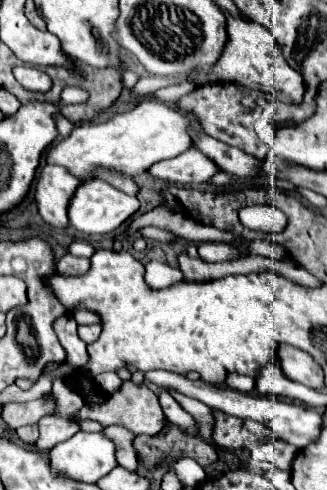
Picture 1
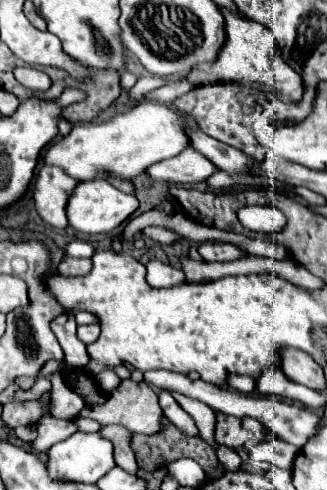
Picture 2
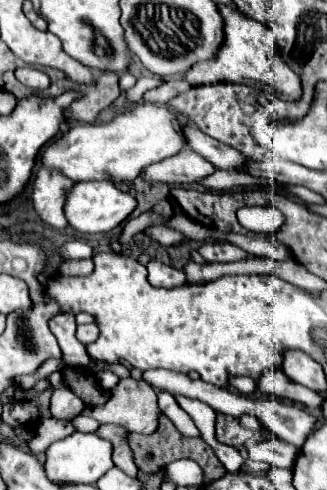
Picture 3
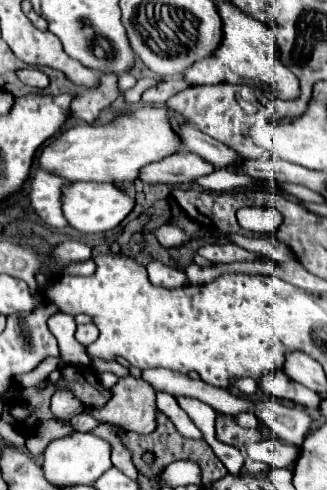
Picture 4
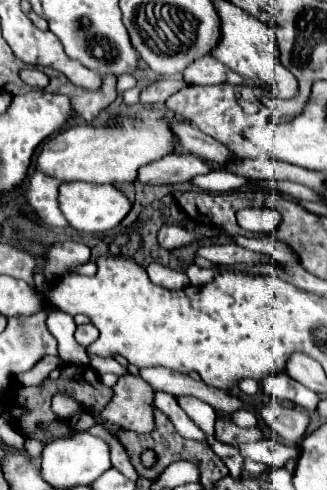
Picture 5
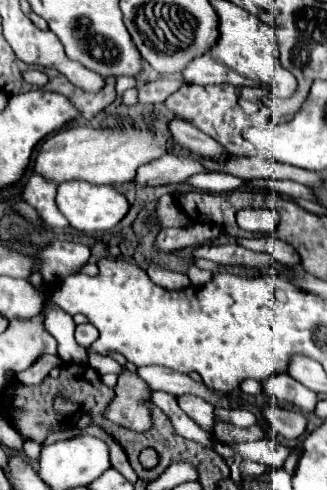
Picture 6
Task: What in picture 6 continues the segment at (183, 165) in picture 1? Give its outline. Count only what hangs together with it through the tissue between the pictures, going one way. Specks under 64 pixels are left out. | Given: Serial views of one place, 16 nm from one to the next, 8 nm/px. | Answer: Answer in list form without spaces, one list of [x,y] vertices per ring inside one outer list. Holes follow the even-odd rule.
[[[168,154],[164,160],[154,160],[152,164],[140,166],[136,174],[136,184],[160,186],[160,184],[180,184],[194,174],[208,172],[208,168],[194,156],[174,156]]]

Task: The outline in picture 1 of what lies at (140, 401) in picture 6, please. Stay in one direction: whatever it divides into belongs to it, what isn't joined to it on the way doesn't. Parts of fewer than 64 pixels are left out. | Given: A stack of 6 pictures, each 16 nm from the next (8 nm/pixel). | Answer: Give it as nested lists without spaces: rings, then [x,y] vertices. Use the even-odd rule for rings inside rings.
[[[126,380],[122,384],[122,388],[110,396],[110,400],[106,400],[104,404],[84,404],[82,410],[76,412],[76,416],[70,418],[72,422],[82,422],[82,420],[98,420],[102,426],[112,426],[112,424],[122,424],[132,432],[140,432],[140,434],[160,434],[164,428],[164,412],[162,406],[158,404],[156,394],[148,388],[148,386],[136,386],[134,382]]]

